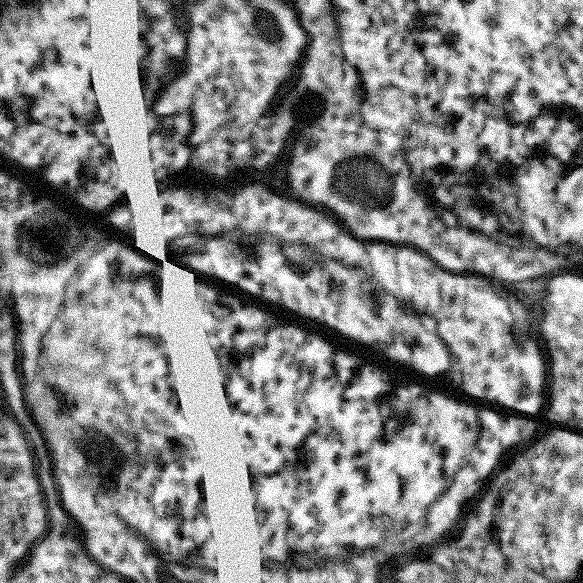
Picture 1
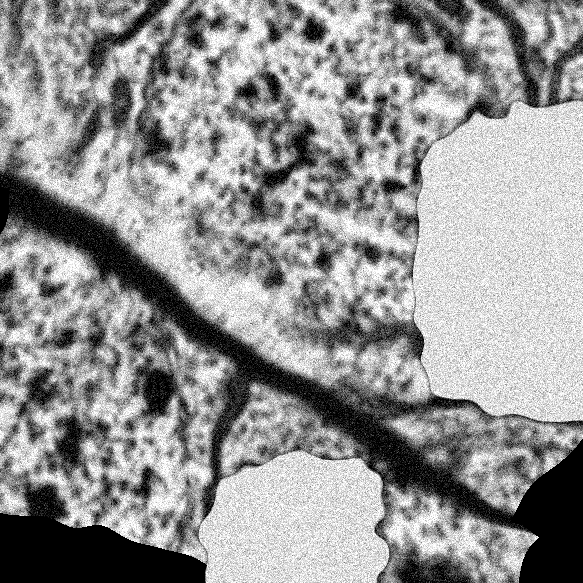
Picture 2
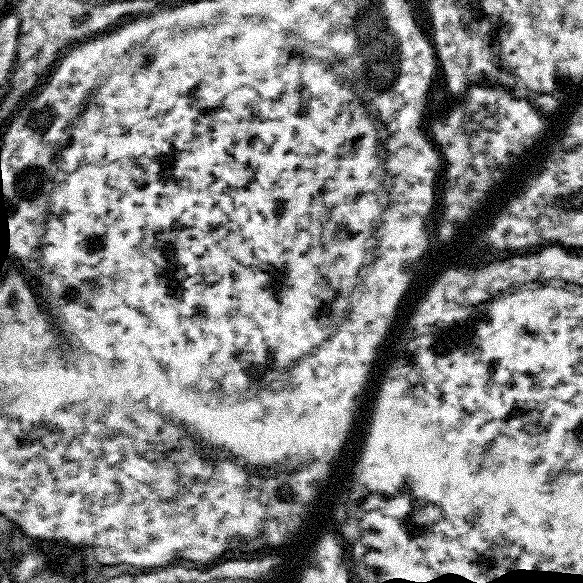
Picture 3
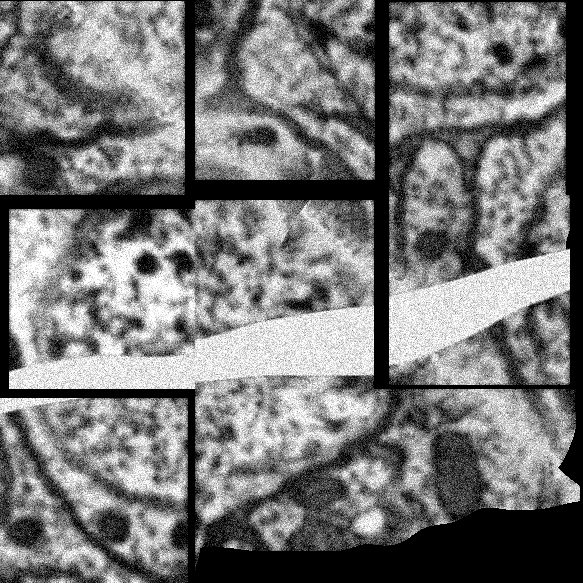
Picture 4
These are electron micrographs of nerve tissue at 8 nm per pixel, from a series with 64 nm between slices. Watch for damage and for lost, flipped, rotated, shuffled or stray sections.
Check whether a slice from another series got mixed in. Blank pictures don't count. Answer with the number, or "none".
none

